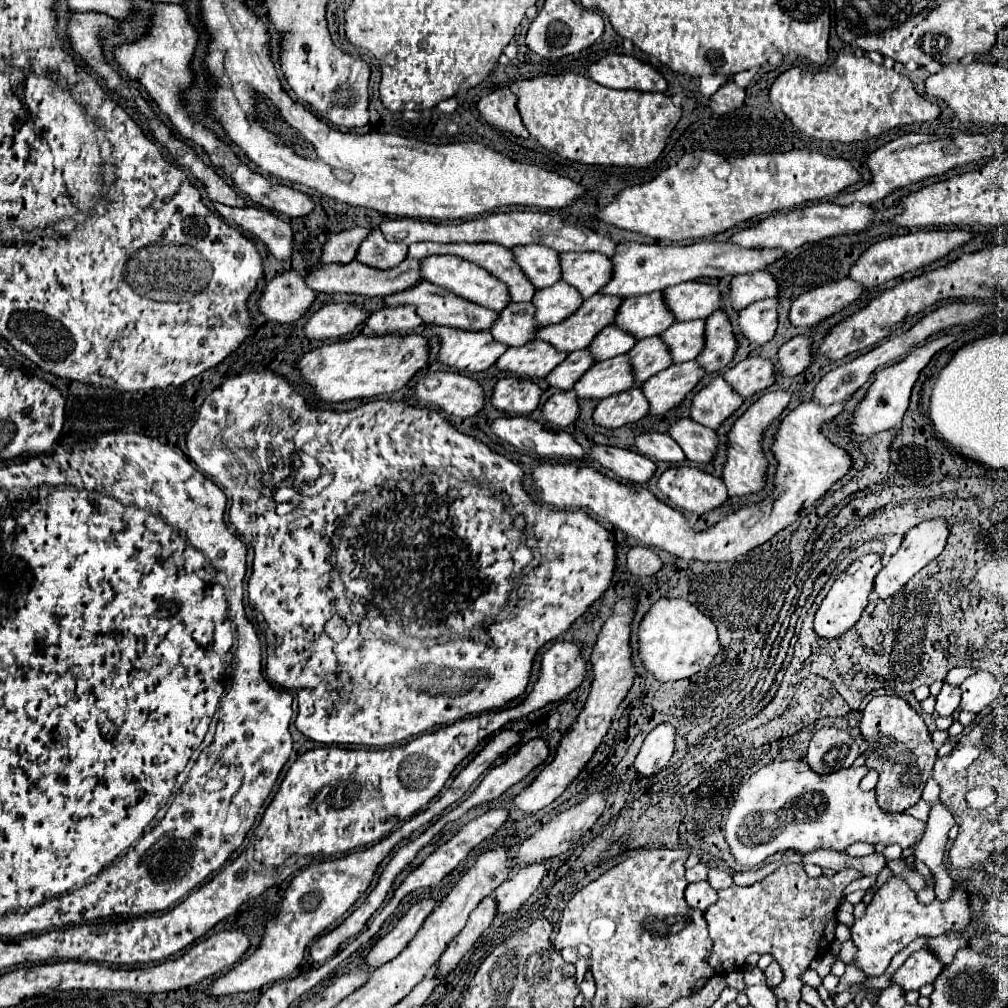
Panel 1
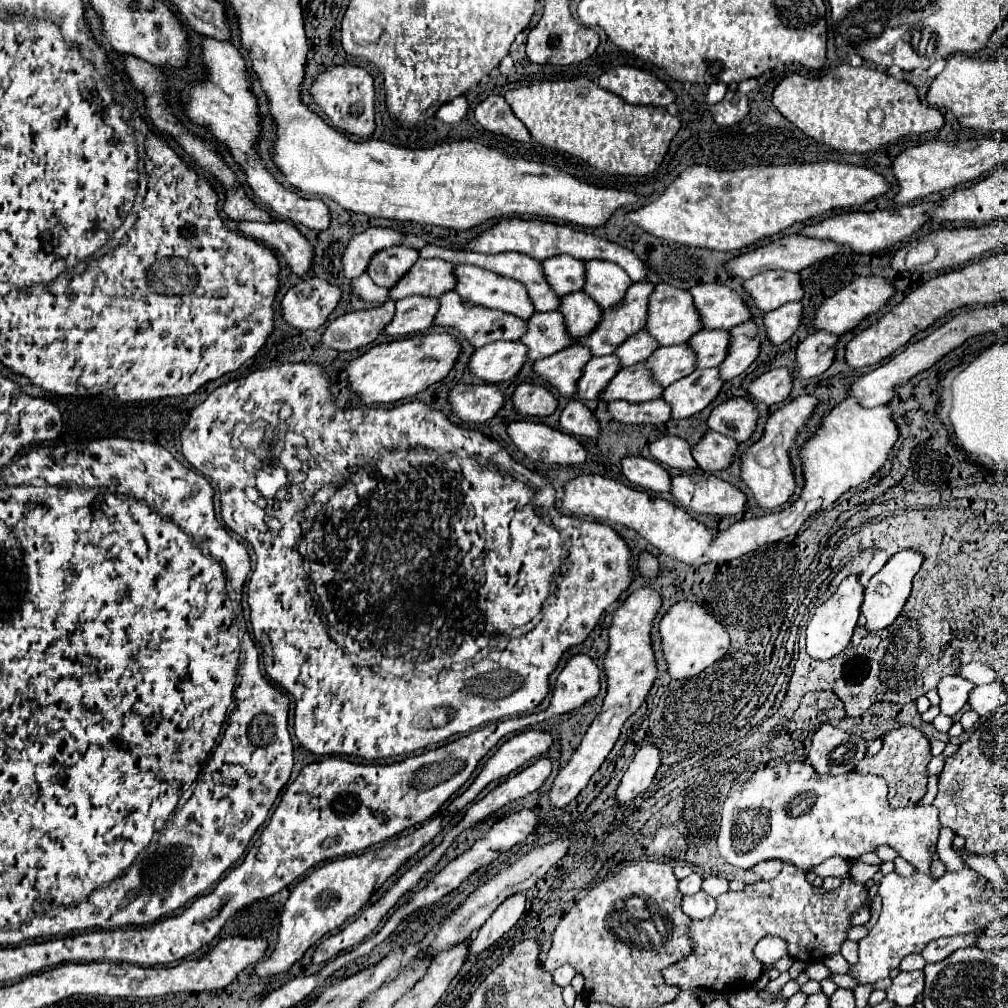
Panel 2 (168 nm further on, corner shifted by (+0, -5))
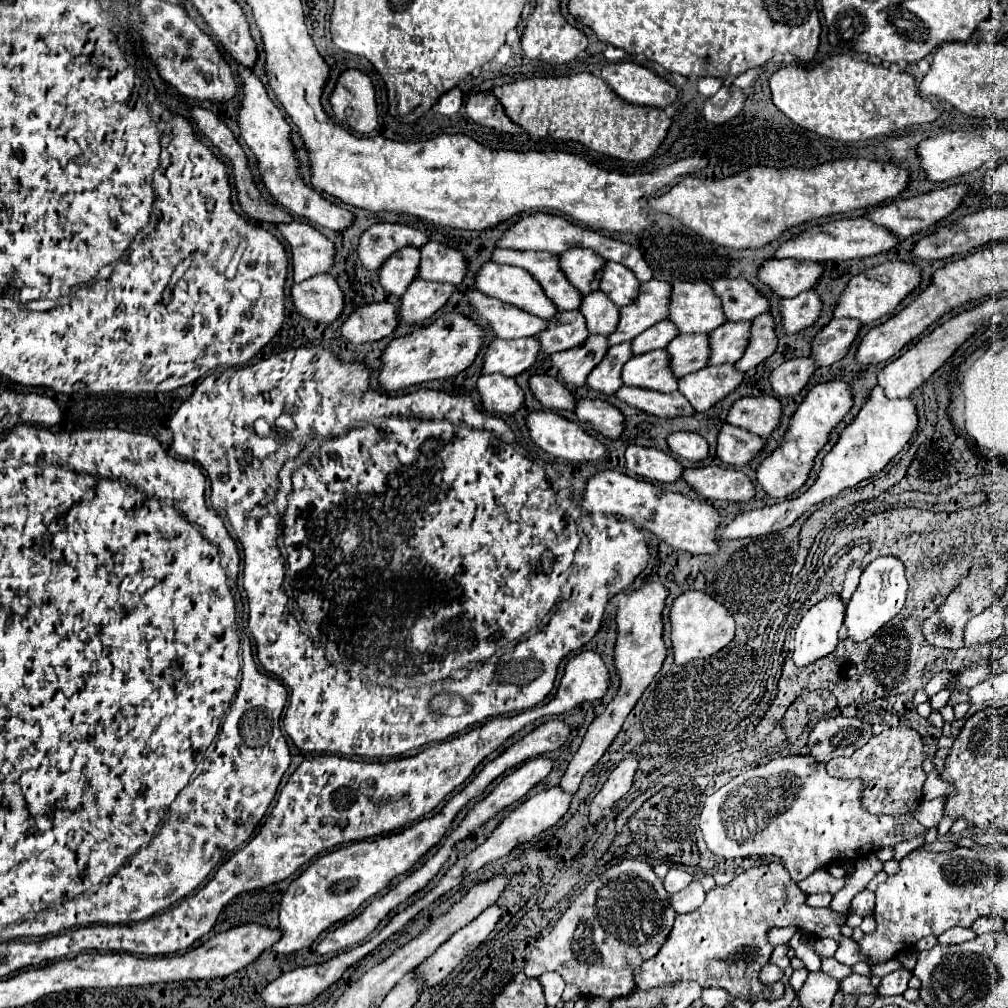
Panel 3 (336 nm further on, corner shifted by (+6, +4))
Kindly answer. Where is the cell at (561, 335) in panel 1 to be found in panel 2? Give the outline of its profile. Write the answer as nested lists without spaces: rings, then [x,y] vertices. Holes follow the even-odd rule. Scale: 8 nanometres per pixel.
[[[635,283],[627,291],[625,299],[611,309],[605,309],[601,325],[587,337],[579,339],[579,343],[589,343],[593,355],[611,355],[615,349],[639,333],[647,325],[647,303],[653,293],[653,283]]]

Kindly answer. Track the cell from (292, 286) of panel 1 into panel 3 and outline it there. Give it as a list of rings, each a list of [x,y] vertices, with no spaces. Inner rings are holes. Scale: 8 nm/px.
[[[317,274],[315,278],[307,278],[299,284],[291,286],[291,300],[295,310],[307,318],[307,320],[315,320],[315,322],[333,322],[341,310],[343,310],[343,292],[339,290],[335,278],[331,278],[329,274]]]

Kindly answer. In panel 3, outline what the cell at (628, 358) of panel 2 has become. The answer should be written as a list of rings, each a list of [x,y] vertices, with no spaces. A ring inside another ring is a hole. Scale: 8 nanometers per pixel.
[[[669,320],[657,322],[657,326],[647,328],[643,334],[639,334],[637,338],[631,340],[631,350],[633,354],[645,354],[657,348],[665,348],[675,336],[677,336],[677,328],[671,326]]]

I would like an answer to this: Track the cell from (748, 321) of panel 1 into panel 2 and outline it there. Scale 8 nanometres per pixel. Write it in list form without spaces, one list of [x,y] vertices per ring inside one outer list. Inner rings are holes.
[[[793,301],[793,303],[785,303],[779,309],[773,309],[769,313],[765,313],[765,331],[767,331],[767,339],[773,345],[781,345],[785,343],[799,327],[801,323],[801,315],[803,315],[803,305],[801,301]]]

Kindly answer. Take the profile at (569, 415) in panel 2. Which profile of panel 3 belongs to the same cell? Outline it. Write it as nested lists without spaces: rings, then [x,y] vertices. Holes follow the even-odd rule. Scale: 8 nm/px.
[[[589,398],[577,402],[575,418],[589,430],[607,438],[617,438],[623,432],[623,420],[625,420],[623,414],[609,402]]]

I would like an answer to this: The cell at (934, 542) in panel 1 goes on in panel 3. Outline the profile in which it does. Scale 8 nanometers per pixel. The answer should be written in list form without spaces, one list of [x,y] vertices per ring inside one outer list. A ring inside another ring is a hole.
[[[881,556],[873,560],[861,574],[861,582],[857,590],[853,592],[847,610],[845,610],[845,626],[849,628],[847,636],[855,642],[863,642],[871,638],[881,626],[885,626],[905,604],[907,594],[907,578],[905,578],[905,566],[899,558],[893,556]]]

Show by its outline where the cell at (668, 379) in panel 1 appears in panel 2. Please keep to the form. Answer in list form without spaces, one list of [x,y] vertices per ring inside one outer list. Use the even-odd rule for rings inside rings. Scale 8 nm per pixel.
[[[697,369],[693,375],[669,385],[663,399],[673,407],[673,419],[685,419],[701,413],[719,395],[723,381],[717,369]]]

